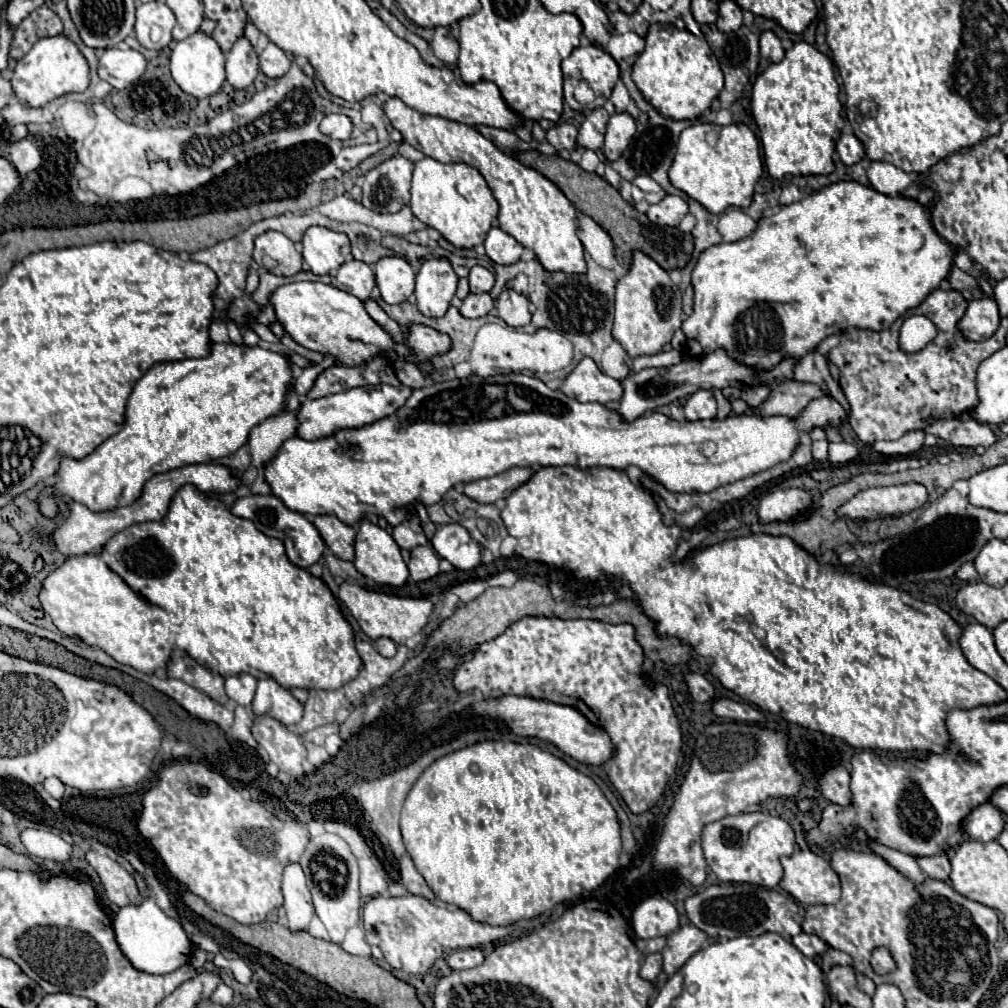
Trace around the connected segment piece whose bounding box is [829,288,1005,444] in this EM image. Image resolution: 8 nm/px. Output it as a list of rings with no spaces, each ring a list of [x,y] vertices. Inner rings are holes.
[[[939,288],[931,292],[921,306],[909,310],[907,316],[923,314],[937,326],[935,340],[911,354],[899,348],[899,330],[905,318],[899,318],[889,330],[881,332],[861,328],[847,328],[841,332],[841,342],[829,352],[829,360],[839,366],[839,386],[849,402],[849,424],[861,442],[897,440],[911,430],[927,428],[923,422],[955,418],[977,406],[977,366],[1003,348],[1005,338],[989,338],[983,344],[965,340],[957,324],[967,306],[961,292]]]

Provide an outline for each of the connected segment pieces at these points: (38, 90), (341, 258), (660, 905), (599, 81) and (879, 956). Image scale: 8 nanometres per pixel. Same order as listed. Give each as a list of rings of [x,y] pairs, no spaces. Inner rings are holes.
[[[65,34],[39,40],[31,48],[31,52],[27,52],[17,62],[13,76],[11,76],[15,94],[19,98],[23,98],[27,102],[27,106],[33,106],[33,108],[41,108],[47,102],[51,102],[53,98],[59,98],[69,92],[85,92],[85,88],[89,86],[89,80],[91,80],[91,76],[89,76],[89,64],[85,60],[85,56],[79,52],[75,42],[71,42]]]
[[[311,226],[303,236],[303,258],[313,274],[331,274],[351,260],[349,238],[329,228]]]
[[[651,896],[633,910],[631,924],[637,938],[657,938],[675,932],[679,928],[679,916],[669,900]]]
[[[593,44],[575,48],[563,60],[561,68],[563,68],[563,96],[573,110],[591,110],[595,106],[601,106],[609,98],[613,86],[619,80],[617,62],[603,48]],[[579,80],[587,80],[597,94],[597,100],[591,106],[581,106],[573,98],[573,90]]]
[[[875,948],[871,954],[871,968],[879,974],[895,972],[895,960],[891,952],[887,952],[887,948]]]

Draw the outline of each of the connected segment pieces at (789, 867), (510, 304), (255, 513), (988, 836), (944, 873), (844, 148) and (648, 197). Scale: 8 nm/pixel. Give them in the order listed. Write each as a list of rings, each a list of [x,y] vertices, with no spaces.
[[[799,850],[781,858],[781,864],[785,870],[781,888],[799,904],[835,904],[839,900],[839,878],[825,858],[811,850]]]
[[[505,288],[497,298],[497,316],[505,320],[509,326],[527,326],[531,322],[529,300],[527,296],[515,292],[513,288]]]
[[[251,494],[251,496],[243,496],[239,498],[231,512],[239,518],[245,518],[245,520],[251,520],[261,532],[265,532],[267,536],[273,536],[273,538],[279,538],[283,544],[285,544],[285,552],[287,552],[287,558],[295,564],[295,566],[301,566],[301,568],[309,568],[311,564],[319,562],[319,558],[323,556],[323,538],[319,536],[317,528],[301,514],[301,512],[295,512],[295,510],[289,510],[277,496],[273,494]]]
[[[985,802],[977,806],[963,822],[963,830],[969,834],[971,840],[995,840],[1003,830],[1003,814],[991,804]]]
[[[935,856],[935,858],[917,858],[919,866],[923,868],[923,872],[933,878],[933,880],[943,880],[949,882],[949,874],[951,874],[951,866],[947,856]]]
[[[845,130],[845,132],[841,134],[841,138],[837,140],[837,148],[835,148],[835,150],[837,150],[841,162],[847,164],[847,166],[857,164],[857,162],[865,156],[863,144],[861,144],[861,142],[857,140],[857,136],[851,134],[849,130]]]
[[[635,176],[635,180],[631,182],[631,192],[635,202],[645,200],[647,204],[655,204],[665,196],[663,188],[659,188],[659,184],[655,184],[655,180],[651,180],[649,176]]]

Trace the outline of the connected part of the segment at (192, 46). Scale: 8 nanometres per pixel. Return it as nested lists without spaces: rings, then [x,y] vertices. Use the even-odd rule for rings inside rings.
[[[197,30],[181,42],[173,44],[171,50],[171,74],[179,88],[195,98],[207,98],[215,94],[225,82],[225,54],[219,44],[205,32]]]

